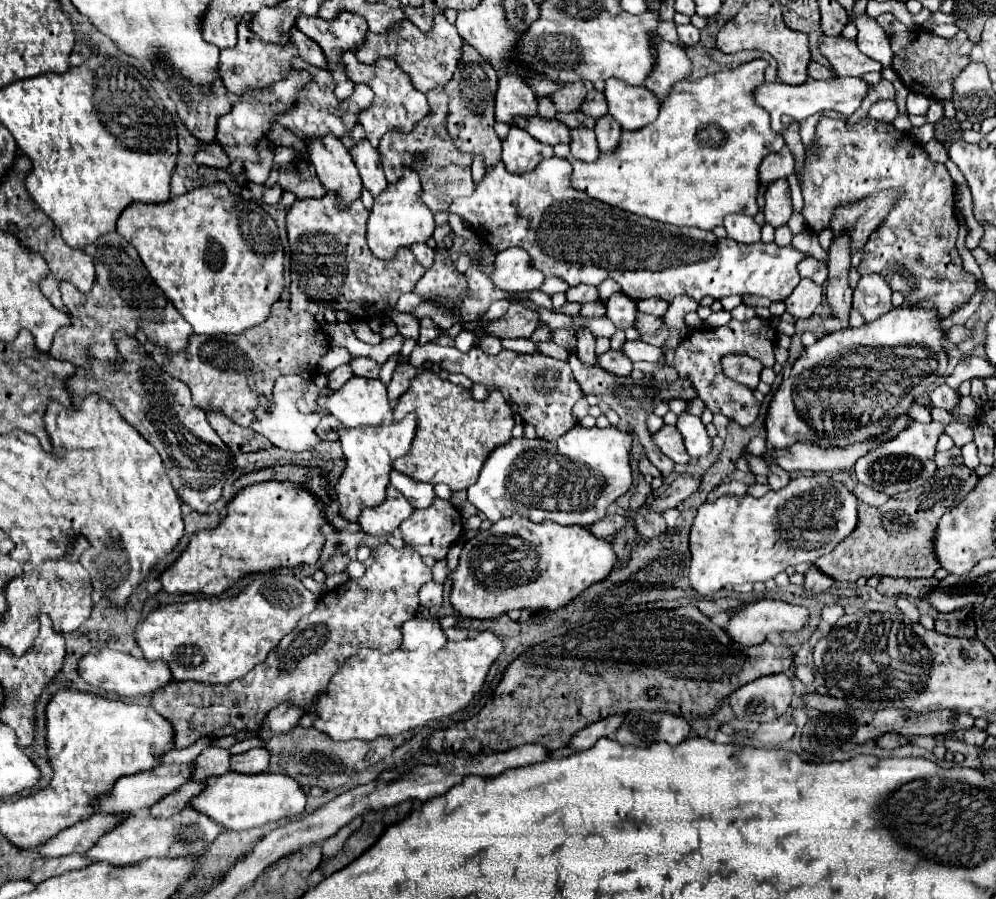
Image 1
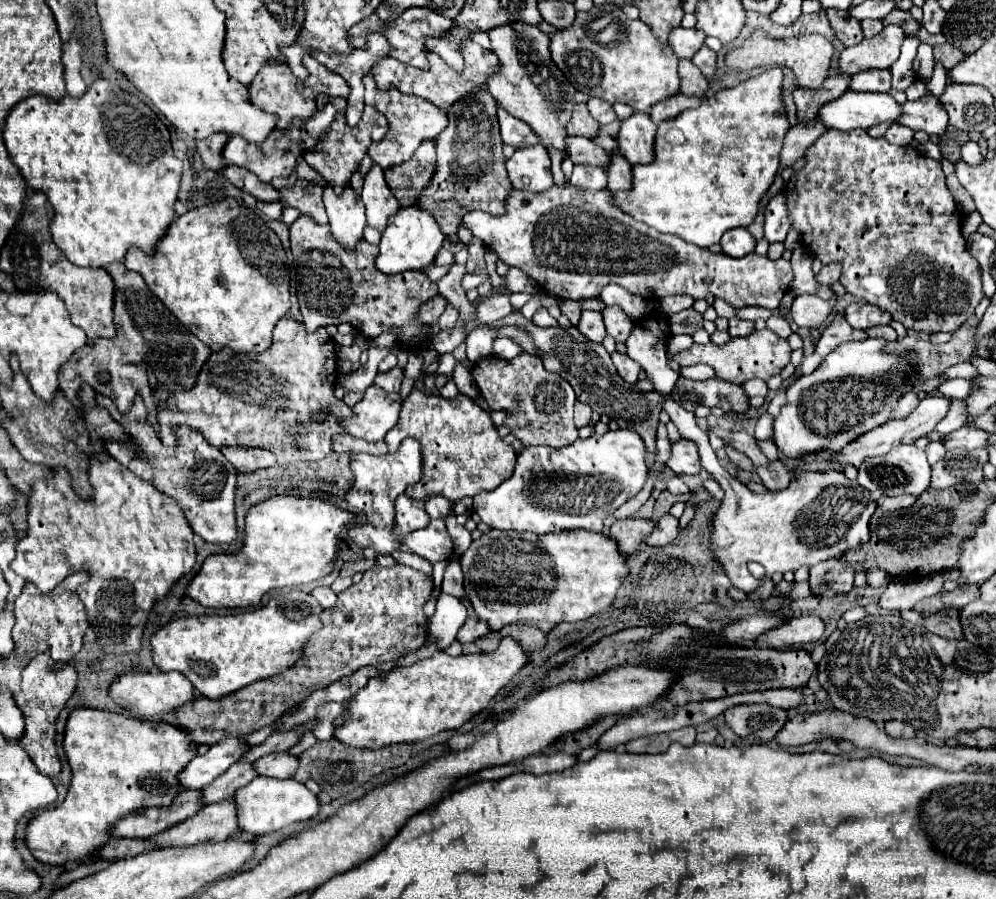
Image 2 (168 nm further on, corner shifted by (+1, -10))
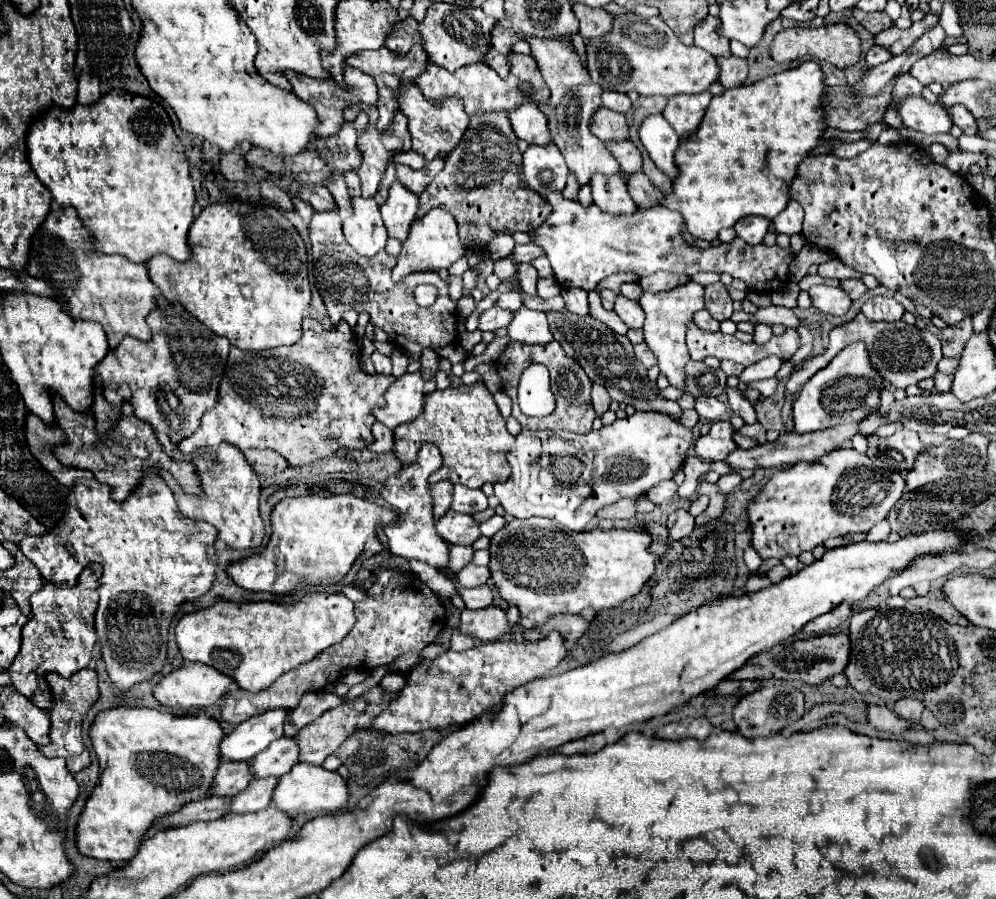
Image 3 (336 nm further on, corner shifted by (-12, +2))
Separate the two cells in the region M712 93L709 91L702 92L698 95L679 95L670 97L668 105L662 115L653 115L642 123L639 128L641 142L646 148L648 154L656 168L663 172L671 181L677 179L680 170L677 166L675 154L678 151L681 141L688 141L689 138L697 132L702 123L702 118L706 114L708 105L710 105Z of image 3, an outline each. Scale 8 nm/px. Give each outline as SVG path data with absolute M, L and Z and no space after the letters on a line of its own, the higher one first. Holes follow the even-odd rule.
M702 92L698 95L679 95L670 97L665 111L665 120L674 128L680 141L688 141L697 132L710 105L712 93Z
M653 115L646 119L639 128L639 135L656 168L671 181L677 179L680 170L675 154L681 141L664 115Z

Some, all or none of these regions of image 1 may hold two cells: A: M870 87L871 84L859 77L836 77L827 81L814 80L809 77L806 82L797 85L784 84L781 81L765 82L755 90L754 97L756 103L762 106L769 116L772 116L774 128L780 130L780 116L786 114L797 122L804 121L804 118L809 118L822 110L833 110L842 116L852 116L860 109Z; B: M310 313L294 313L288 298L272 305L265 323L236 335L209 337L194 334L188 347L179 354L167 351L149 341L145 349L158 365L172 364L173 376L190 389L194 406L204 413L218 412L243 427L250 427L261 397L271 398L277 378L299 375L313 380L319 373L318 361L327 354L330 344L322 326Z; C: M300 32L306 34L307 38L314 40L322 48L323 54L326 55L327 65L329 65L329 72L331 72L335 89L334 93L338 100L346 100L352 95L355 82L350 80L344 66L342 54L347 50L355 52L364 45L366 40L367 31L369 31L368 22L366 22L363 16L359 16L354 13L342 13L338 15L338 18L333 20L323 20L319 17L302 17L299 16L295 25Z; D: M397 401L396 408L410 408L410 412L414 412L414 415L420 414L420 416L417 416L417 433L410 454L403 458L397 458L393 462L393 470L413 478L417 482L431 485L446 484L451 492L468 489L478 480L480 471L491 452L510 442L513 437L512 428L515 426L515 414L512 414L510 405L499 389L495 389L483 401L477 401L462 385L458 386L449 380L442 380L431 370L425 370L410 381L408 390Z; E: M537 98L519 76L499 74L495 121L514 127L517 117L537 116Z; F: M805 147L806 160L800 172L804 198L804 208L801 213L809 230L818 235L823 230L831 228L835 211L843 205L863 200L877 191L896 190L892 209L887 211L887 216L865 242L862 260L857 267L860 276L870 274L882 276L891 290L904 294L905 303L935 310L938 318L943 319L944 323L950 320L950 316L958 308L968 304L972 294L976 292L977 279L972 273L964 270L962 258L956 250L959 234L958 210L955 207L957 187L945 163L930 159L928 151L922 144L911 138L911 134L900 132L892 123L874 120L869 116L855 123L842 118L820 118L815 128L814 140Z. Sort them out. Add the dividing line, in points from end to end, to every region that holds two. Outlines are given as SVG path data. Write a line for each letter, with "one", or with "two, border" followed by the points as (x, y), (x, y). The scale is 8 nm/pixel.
A: one
B: one
C: one
D: one
E: one
F: one

